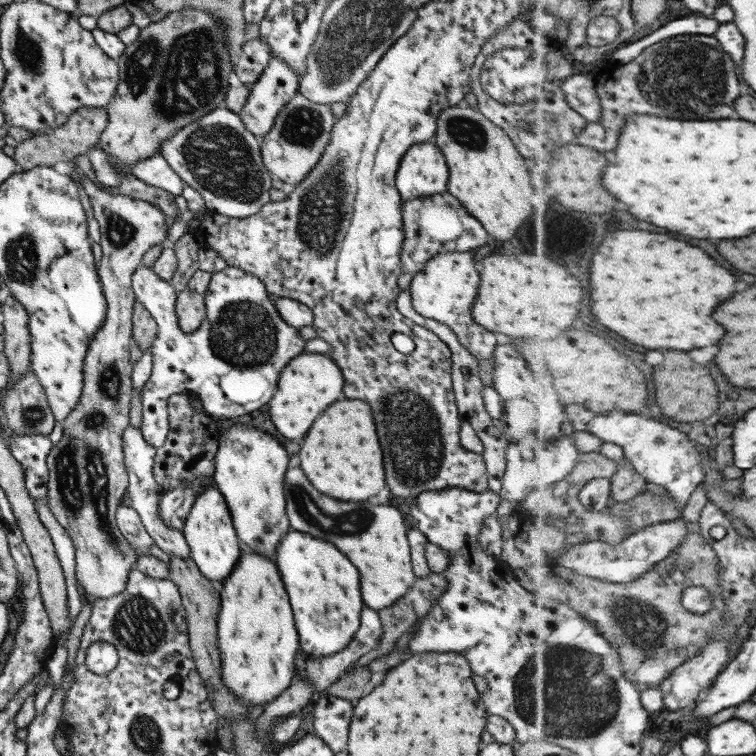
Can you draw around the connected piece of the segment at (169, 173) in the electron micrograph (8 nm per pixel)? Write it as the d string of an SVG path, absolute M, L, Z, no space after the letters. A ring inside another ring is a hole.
M158 153L138 160L131 174L149 186L163 188L174 197L180 194L184 182L168 167L168 162Z

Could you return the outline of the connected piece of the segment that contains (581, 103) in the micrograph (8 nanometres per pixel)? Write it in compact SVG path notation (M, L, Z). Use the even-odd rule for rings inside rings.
M578 73L566 78L561 86L569 104L589 123L599 123L604 115L596 83L597 79L594 74Z

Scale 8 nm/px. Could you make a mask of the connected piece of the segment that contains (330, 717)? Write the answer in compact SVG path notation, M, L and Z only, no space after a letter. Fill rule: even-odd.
M330 694L319 695L312 703L313 735L317 736L331 753L345 752L347 746L347 724L351 720L351 704L343 698Z

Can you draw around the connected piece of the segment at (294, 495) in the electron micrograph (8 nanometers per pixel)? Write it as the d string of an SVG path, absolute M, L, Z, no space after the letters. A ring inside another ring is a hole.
M292 461L288 464L282 480L283 498L285 499L285 512L289 527L299 532L307 532L312 537L320 538L325 542L335 542L333 546L343 552L351 564L359 572L359 584L361 584L361 600L365 602L367 608L374 611L381 610L394 604L397 598L401 598L405 592L409 591L411 584L415 582L416 576L413 572L410 561L410 548L405 531L405 524L401 514L391 508L391 506L371 506L369 502L341 502L341 500L331 500L329 496L323 496L311 488L311 484L305 480L303 472L299 466L295 466Z

